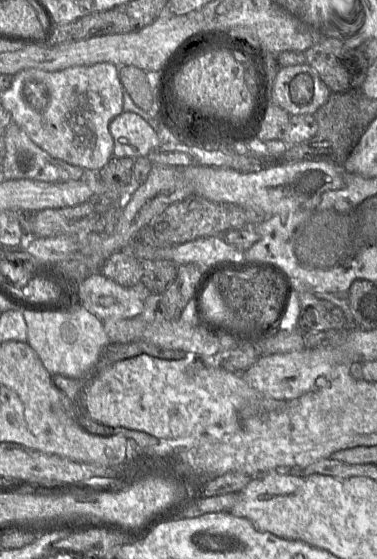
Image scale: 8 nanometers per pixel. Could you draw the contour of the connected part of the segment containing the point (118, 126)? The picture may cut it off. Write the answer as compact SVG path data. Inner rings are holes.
M123 111L109 125L113 137L113 156L147 157L161 145L156 131L138 114Z

